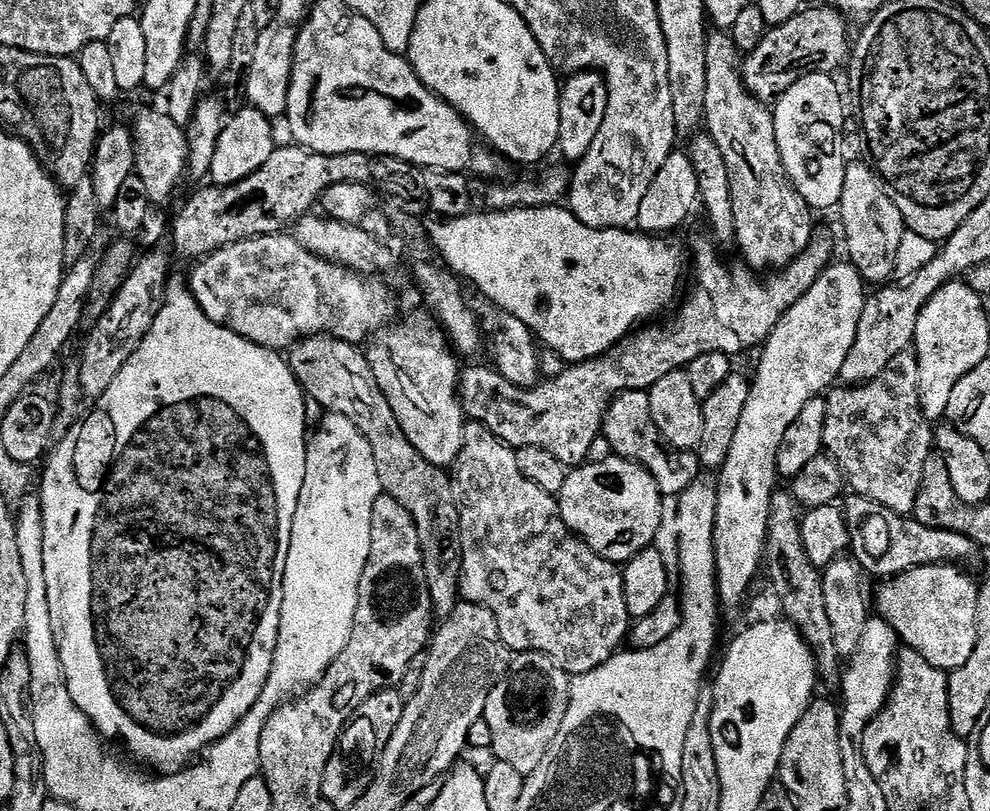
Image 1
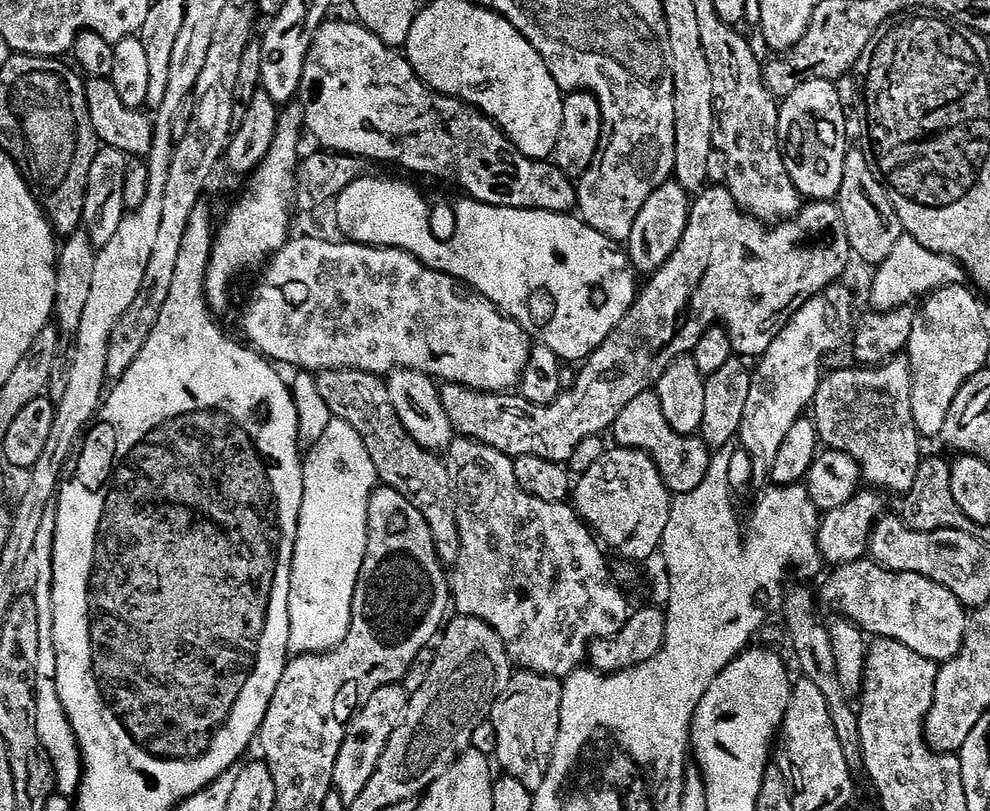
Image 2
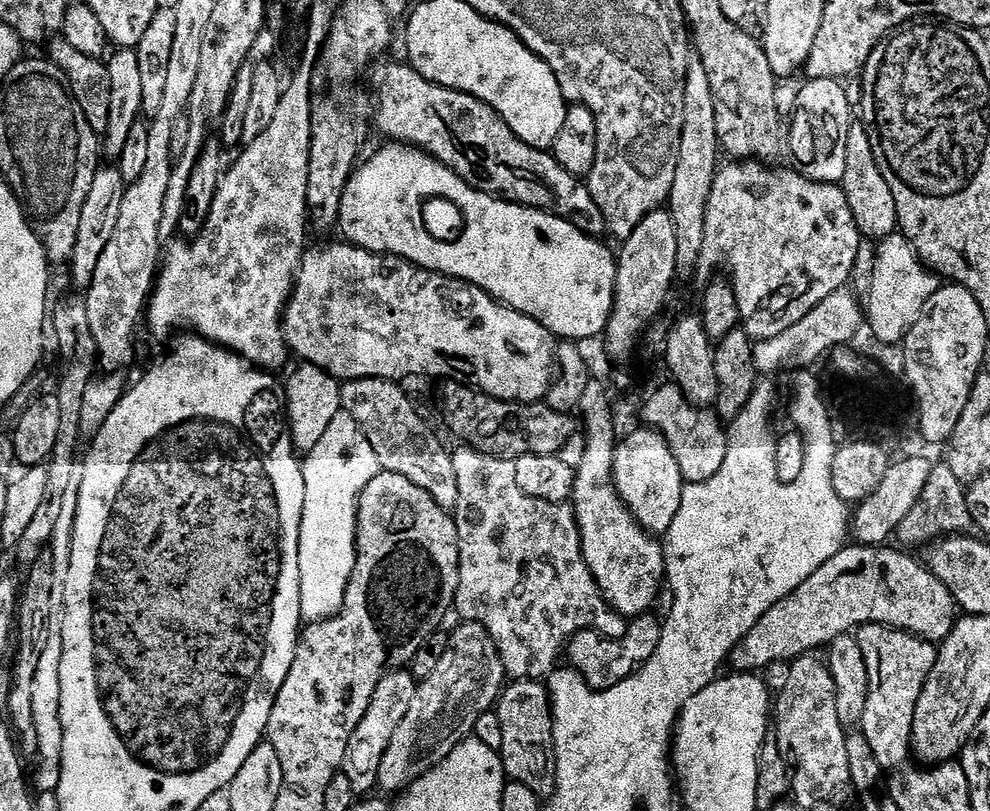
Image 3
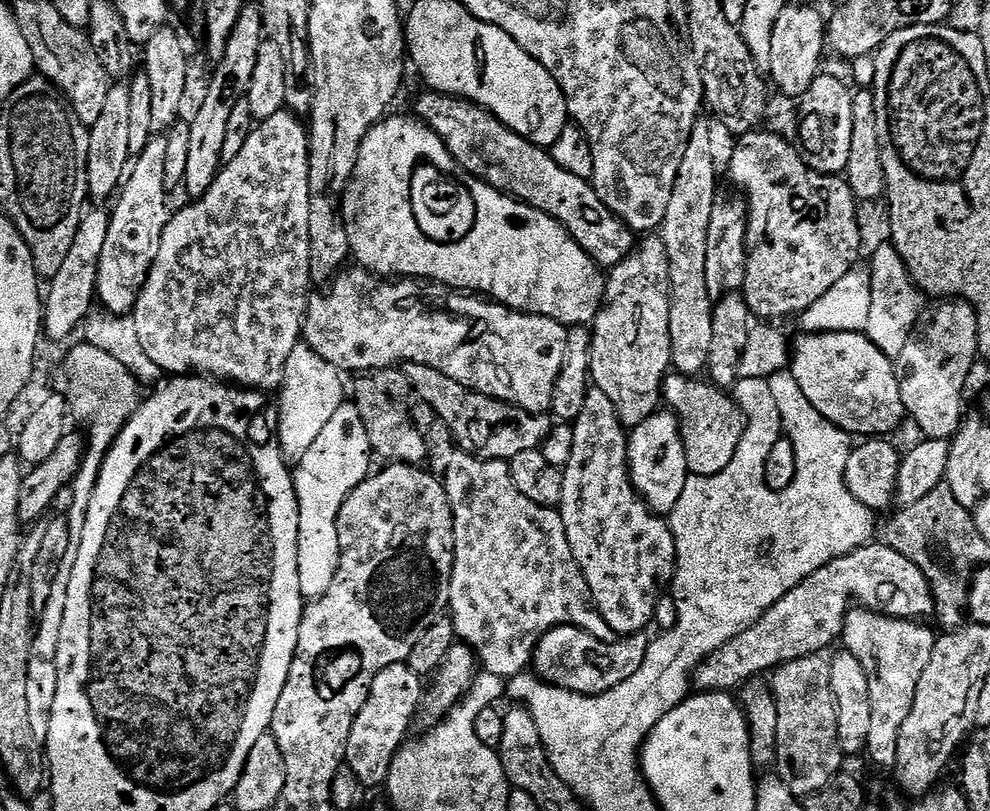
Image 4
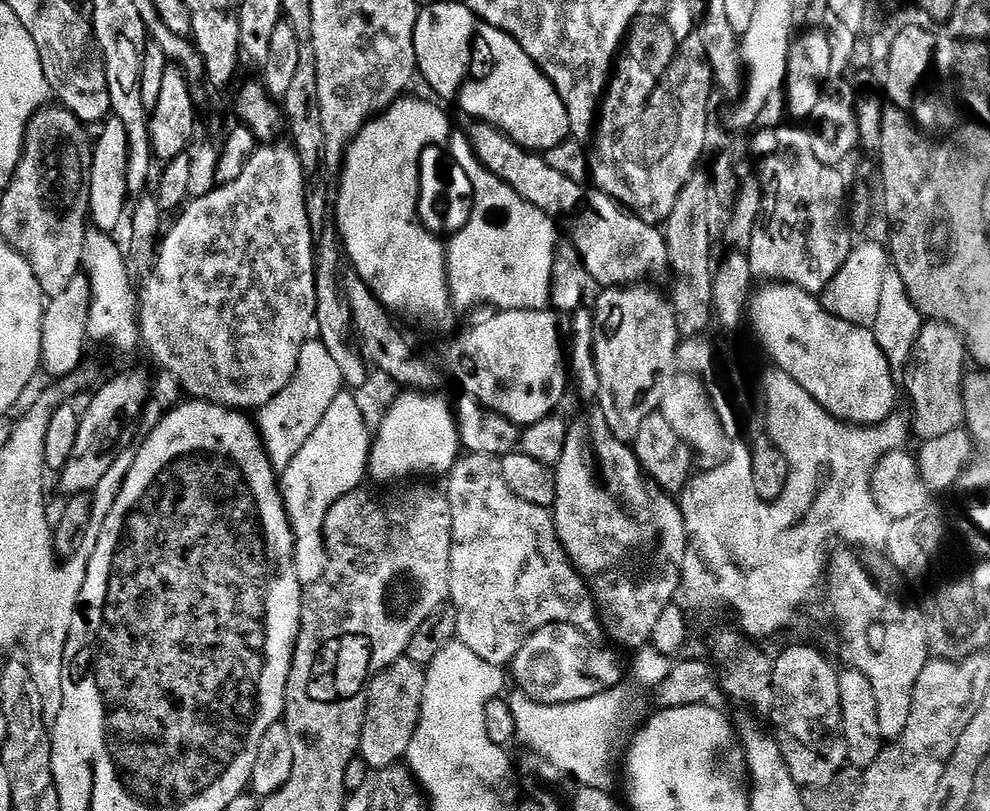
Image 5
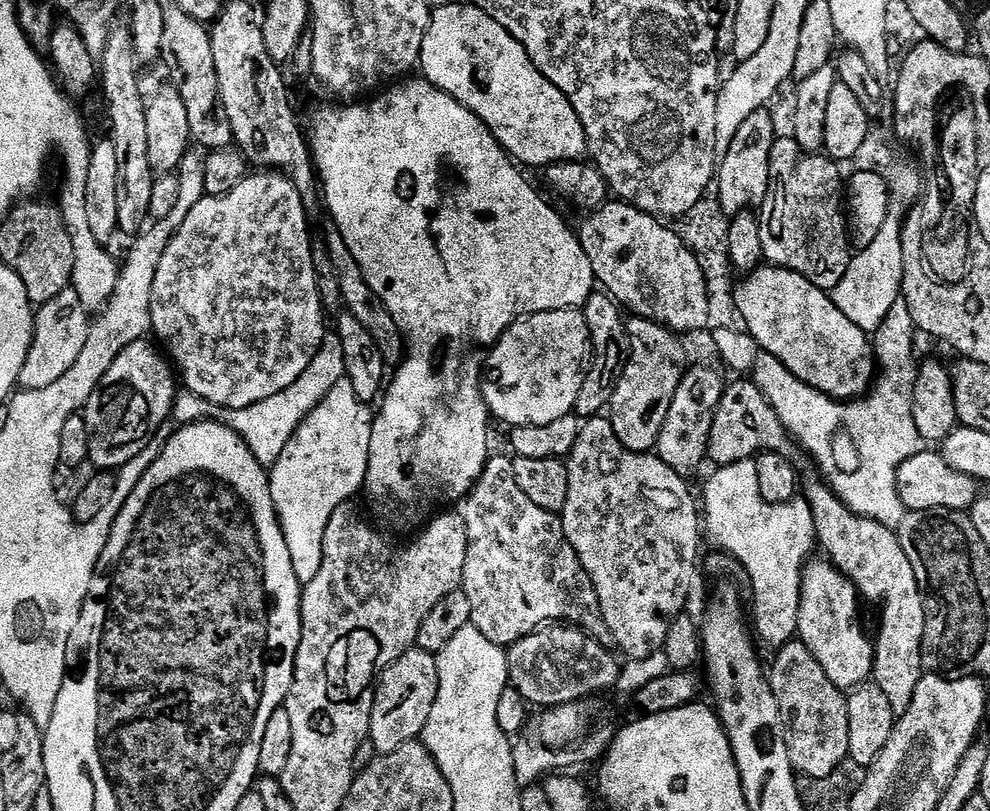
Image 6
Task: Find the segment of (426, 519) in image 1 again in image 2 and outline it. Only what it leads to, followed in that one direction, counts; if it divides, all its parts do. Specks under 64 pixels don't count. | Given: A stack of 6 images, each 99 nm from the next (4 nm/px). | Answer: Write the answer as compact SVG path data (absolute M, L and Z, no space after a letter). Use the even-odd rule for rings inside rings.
M324 370L315 379L318 390L322 398L326 400L333 417L350 422L350 426L354 426L354 430L358 430L358 434L366 442L366 450L370 450L370 458L376 467L377 477L387 487L396 488L399 492L407 494L419 506L430 526L430 532L436 543L436 553L439 554L445 565L455 565L460 553L460 531L448 465L441 457L440 460L436 457L439 455L435 451L423 448L402 426L394 408L394 402L390 400L387 383L379 375L353 370Z

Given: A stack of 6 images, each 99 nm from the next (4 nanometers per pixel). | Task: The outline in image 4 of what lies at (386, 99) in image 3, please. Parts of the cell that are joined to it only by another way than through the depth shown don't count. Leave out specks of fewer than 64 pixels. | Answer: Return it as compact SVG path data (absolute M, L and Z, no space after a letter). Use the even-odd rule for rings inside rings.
M425 91L425 96L416 104L415 115L423 120L428 127L440 135L444 144L450 150L452 157L458 161L471 176L485 180L491 188L496 188L539 212L544 212L554 218L578 242L581 253L588 256L601 269L611 270L627 258L634 247L634 233L625 226L615 214L598 198L589 181L570 174L558 162L554 162L551 151L542 149L537 144L531 144L524 136L511 132L498 117L481 108L471 100L462 100L455 96L446 96L442 92Z

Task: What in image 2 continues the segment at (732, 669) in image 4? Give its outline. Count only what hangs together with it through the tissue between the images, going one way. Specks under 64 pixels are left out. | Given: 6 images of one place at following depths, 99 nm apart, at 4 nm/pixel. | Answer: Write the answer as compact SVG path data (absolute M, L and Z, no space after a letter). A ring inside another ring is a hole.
M871 558L836 566L829 572L832 573L824 584L823 603L836 604L837 610L840 611L839 615L860 625L865 633L876 638L902 642L927 660L937 662L953 660L962 650L970 616L962 601L946 586L917 572L892 572Z

